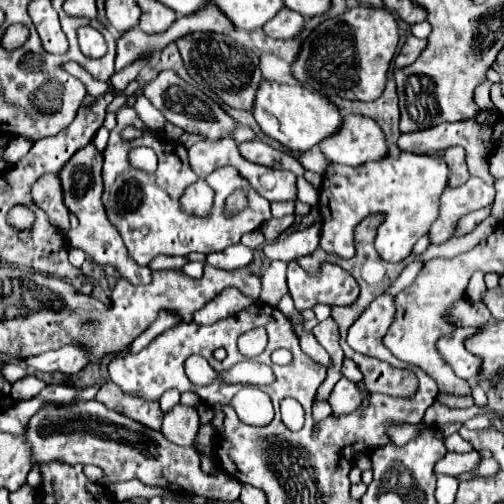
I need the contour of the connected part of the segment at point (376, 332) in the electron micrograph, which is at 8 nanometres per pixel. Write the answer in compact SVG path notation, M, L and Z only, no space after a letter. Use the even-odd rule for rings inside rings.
M383 294L377 300L373 300L371 306L361 314L357 324L349 328L346 341L357 352L375 356L397 368L411 368L409 364L403 364L399 358L395 358L391 350L383 344L383 336L387 334L387 328L393 324L393 320L395 300L393 296Z

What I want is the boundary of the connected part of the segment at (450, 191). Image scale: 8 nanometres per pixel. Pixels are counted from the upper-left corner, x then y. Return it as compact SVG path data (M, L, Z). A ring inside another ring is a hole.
M469 178L459 188L445 188L441 196L439 220L431 226L431 242L441 244L453 236L451 226L465 214L493 204L495 188L479 178Z

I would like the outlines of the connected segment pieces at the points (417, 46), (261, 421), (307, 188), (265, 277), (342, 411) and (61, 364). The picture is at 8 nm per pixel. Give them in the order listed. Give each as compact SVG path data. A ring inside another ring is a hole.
M409 36L405 40L399 56L395 58L395 68L405 68L405 66L413 64L419 58L419 54L425 50L425 46L427 46L427 40L419 40L415 36Z
M241 388L232 398L231 404L237 416L251 426L267 426L273 420L273 404L259 388Z
M303 176L297 178L297 188L299 188L299 194L297 198L309 206L317 206L317 200L319 200L319 190L313 188Z
M271 262L269 268L263 270L261 274L261 282L263 282L263 290L261 290L261 300L271 304L271 306L277 306L279 300L289 292L287 290L287 278L285 278L285 264L283 262ZM271 266L275 266L275 276L279 278L273 278L273 270Z
M345 376L335 384L335 388L333 388L333 392L331 392L331 396L329 396L329 404L331 404L331 416L333 418L341 418L341 416L345 416L345 414L349 414L349 412L353 412L359 404L361 404L361 400L367 396L367 392L363 392L363 390L359 390L357 386L355 386L355 382L351 382L351 380L347 380Z
M73 344L73 346L63 346L59 350L51 350L39 356L31 356L25 360L25 364L41 372L59 372L69 376L69 374L77 374L89 362L87 362L87 350Z

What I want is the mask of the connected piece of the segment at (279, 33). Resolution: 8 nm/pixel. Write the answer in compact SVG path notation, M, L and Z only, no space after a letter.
M285 8L273 20L269 20L263 26L263 30L271 38L291 40L291 38L297 38L305 30L305 18L301 14L289 10L289 8Z

